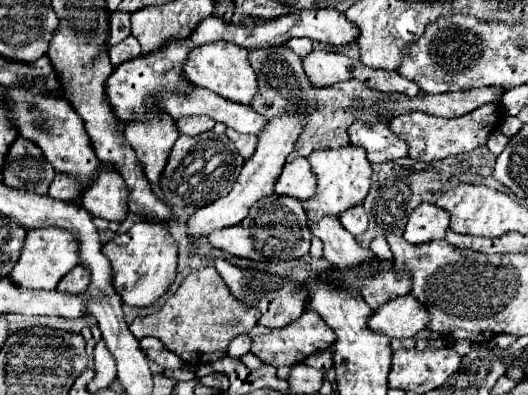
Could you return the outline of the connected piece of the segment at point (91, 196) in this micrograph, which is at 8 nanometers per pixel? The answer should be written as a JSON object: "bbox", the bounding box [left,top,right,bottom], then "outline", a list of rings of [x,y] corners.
{"bbox":[82,166,128,222],"outline":[[[100,166],[98,180],[84,190],[82,206],[96,218],[108,222],[124,222],[128,214],[126,204],[126,184],[114,168]]]}

